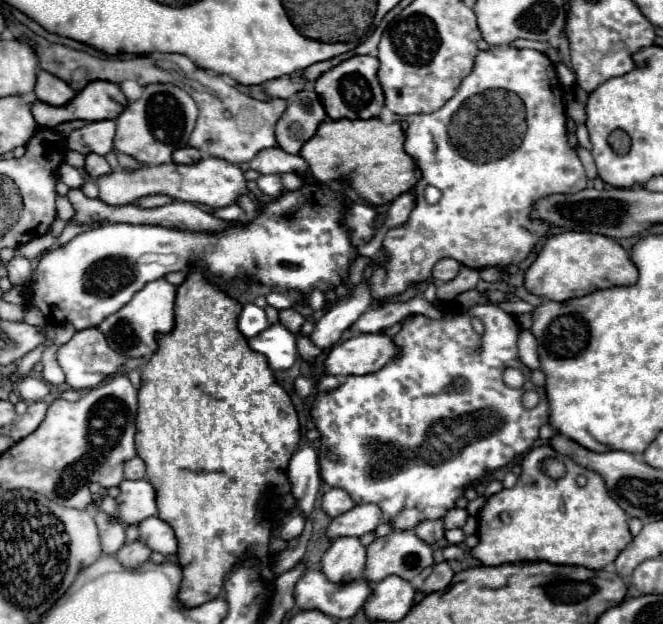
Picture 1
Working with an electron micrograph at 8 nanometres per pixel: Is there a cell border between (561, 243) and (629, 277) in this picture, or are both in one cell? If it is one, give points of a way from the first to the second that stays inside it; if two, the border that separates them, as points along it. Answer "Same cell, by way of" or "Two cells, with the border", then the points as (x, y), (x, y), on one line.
Same cell, by way of (595, 260)

